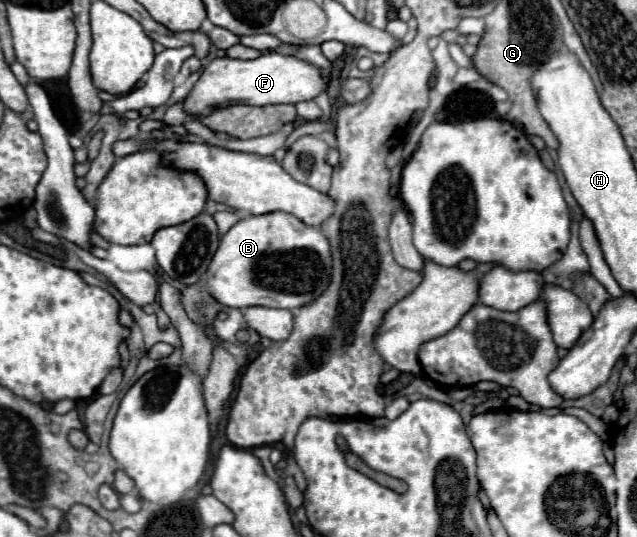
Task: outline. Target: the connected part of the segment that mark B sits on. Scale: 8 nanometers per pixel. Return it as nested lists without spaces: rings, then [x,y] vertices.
[[[287,212],[241,218],[223,238],[211,266],[205,290],[229,308],[301,308],[313,302],[331,280],[331,250],[327,238]]]

